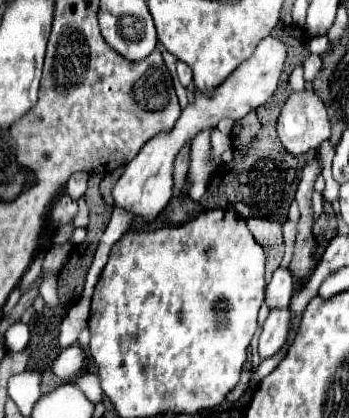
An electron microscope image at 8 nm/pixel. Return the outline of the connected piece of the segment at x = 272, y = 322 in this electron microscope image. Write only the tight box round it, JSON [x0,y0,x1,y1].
[260,310,290,360]

